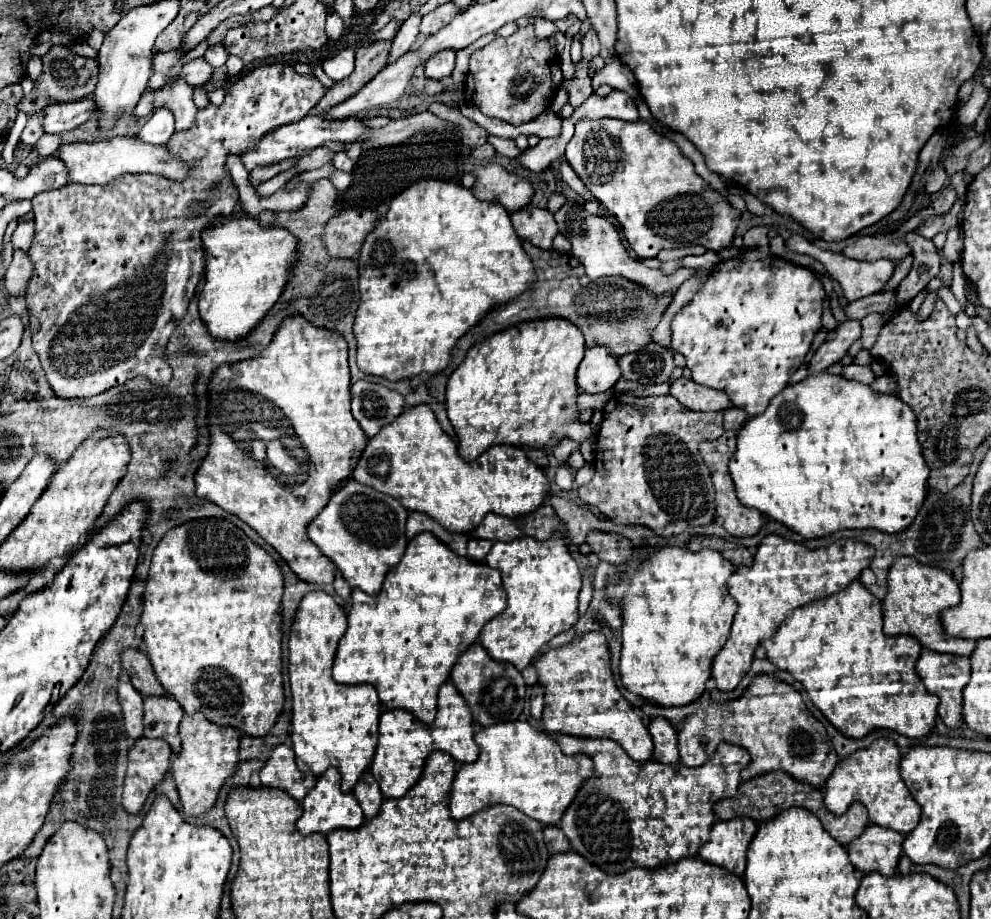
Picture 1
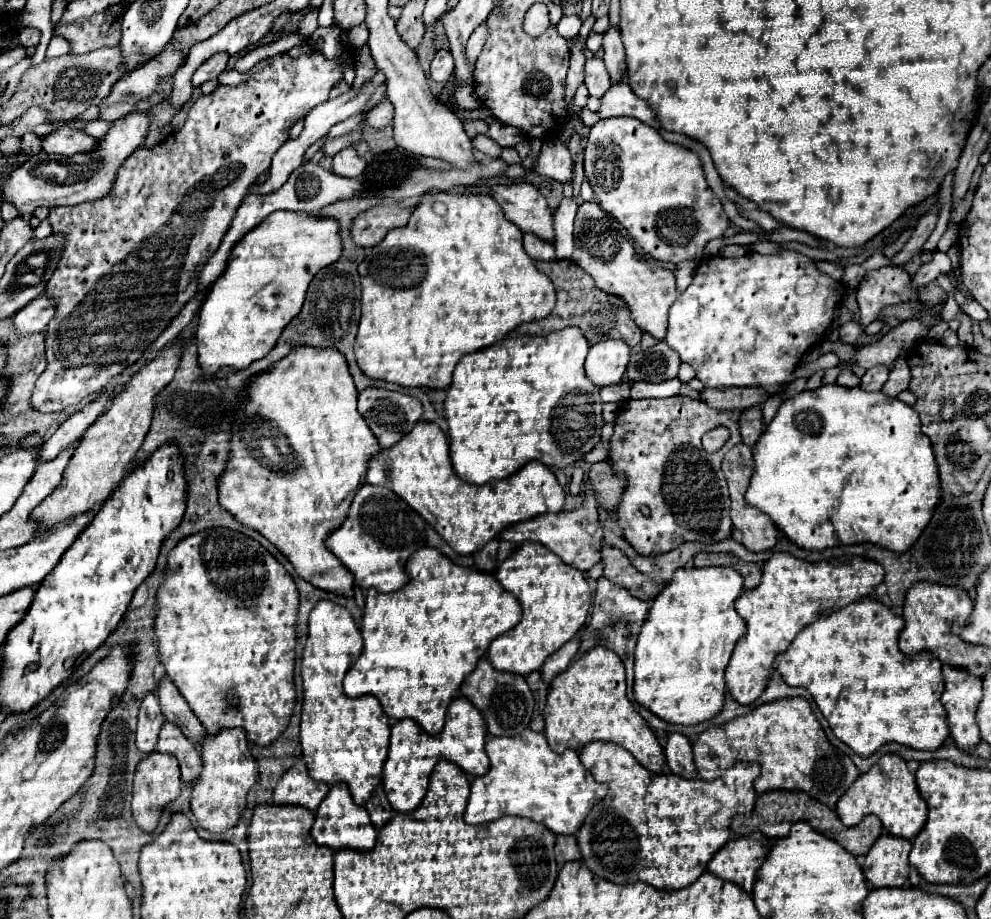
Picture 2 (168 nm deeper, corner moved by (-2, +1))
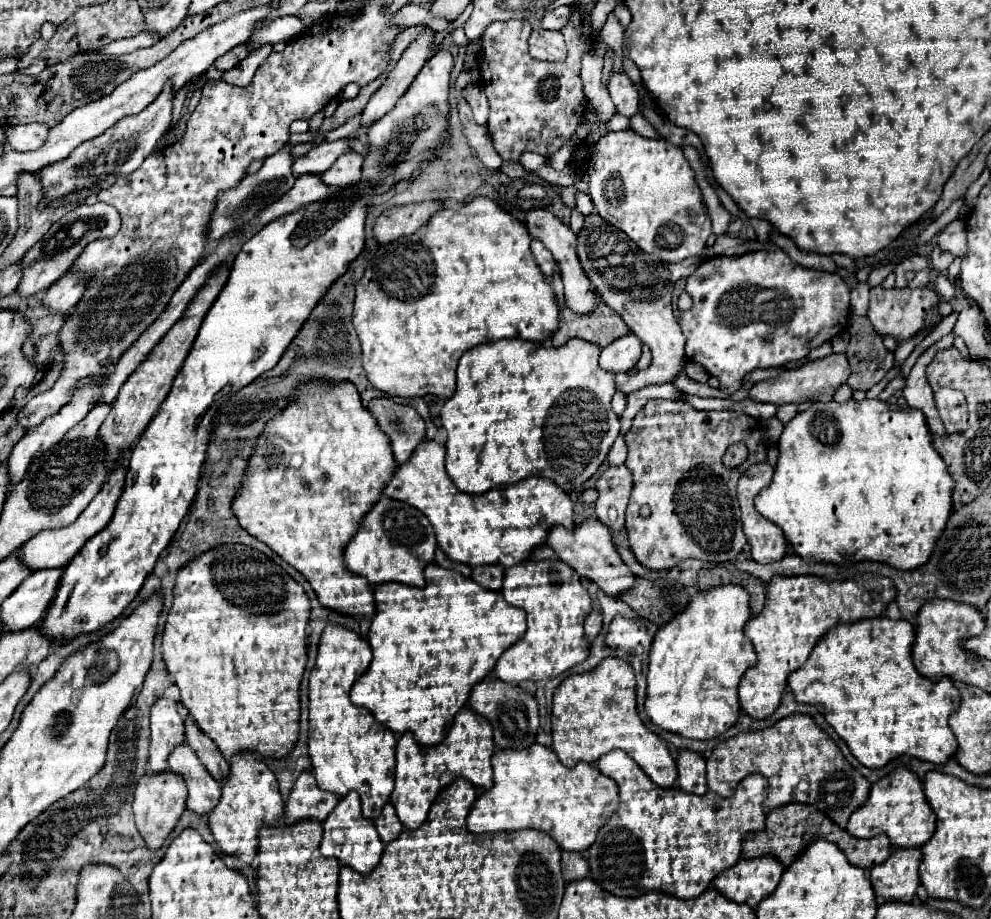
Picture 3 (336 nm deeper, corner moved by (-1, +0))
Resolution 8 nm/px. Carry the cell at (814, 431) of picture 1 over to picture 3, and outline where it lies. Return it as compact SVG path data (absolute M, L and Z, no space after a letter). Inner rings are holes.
M865 398L863 402L849 400L845 404L831 400L827 404L811 404L805 412L799 412L789 424L785 424L781 440L779 440L779 462L775 466L773 482L767 486L767 490L763 490L755 498L755 508L763 518L767 518L769 522L773 522L775 526L779 526L783 530L783 534L785 534L787 542L793 546L795 554L807 562L829 562L829 564L837 564L837 566L847 566L847 564L855 564L855 562L863 562L863 560L875 560L875 562L883 562L883 564L889 564L899 570L915 570L915 568L927 564L941 532L947 526L947 520L953 512L953 506L951 506L953 488L955 488L953 478L947 472L947 466L945 466L943 458L939 456L939 452L933 448L931 432L929 432L925 414L921 410L913 410L913 408L907 408L907 412L893 410L887 402L869 400L869 398Z

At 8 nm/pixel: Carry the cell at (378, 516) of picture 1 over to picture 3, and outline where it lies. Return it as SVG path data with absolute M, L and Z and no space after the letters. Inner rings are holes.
M385 496L369 510L359 526L359 532L347 544L345 562L351 572L367 578L371 584L401 582L407 586L425 588L423 570L433 562L435 548L435 534L427 516L405 502Z

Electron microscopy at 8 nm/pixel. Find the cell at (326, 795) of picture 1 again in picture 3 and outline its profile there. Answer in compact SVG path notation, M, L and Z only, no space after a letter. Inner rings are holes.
M349 792L345 798L339 800L335 812L331 812L331 816L323 822L323 828L325 828L323 844L321 844L323 856L337 858L343 866L349 866L349 868L353 868L355 872L361 872L361 874L369 874L379 864L385 844L375 830L375 822L363 818L361 802L359 802L357 792Z

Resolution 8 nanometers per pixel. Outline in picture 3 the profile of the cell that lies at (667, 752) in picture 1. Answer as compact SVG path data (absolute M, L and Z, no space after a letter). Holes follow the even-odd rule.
M681 750L677 760L677 772L679 772L679 788L697 796L703 796L707 792L707 780L705 780L705 758L701 758L695 752Z

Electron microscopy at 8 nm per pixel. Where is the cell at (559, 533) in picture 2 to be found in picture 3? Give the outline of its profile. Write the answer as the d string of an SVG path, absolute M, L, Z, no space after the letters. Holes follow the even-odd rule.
M585 520L583 524L575 526L575 530L565 530L563 526L555 526L553 532L549 532L547 544L555 550L555 554L569 564L581 578L587 578L595 582L607 596L619 598L623 592L629 592L635 586L633 572L623 564L621 556L617 554L609 530L599 520Z

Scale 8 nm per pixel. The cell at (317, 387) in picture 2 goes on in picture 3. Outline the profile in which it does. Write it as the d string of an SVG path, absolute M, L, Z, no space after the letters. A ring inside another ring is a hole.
M307 384L299 398L289 402L279 416L269 420L263 436L259 438L251 468L247 470L243 488L233 504L235 518L243 530L265 542L285 562L299 570L313 586L325 608L337 610L345 616L373 618L373 586L357 574L347 574L343 550L355 536L363 516L381 498L383 488L393 478L395 470L397 462L393 458L391 440L379 428L369 410L363 408L353 384L339 384L339 388L327 388L327 384ZM263 458L279 458L279 464L271 466L269 460Z

